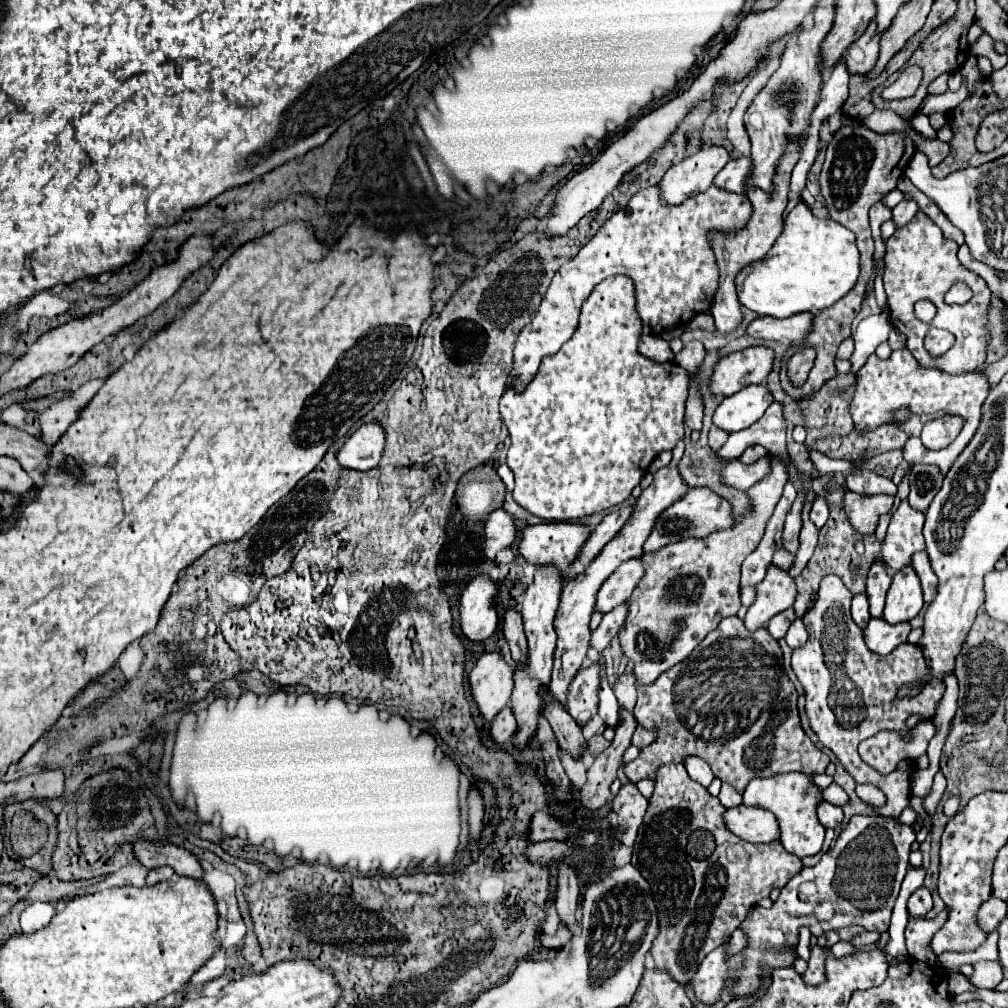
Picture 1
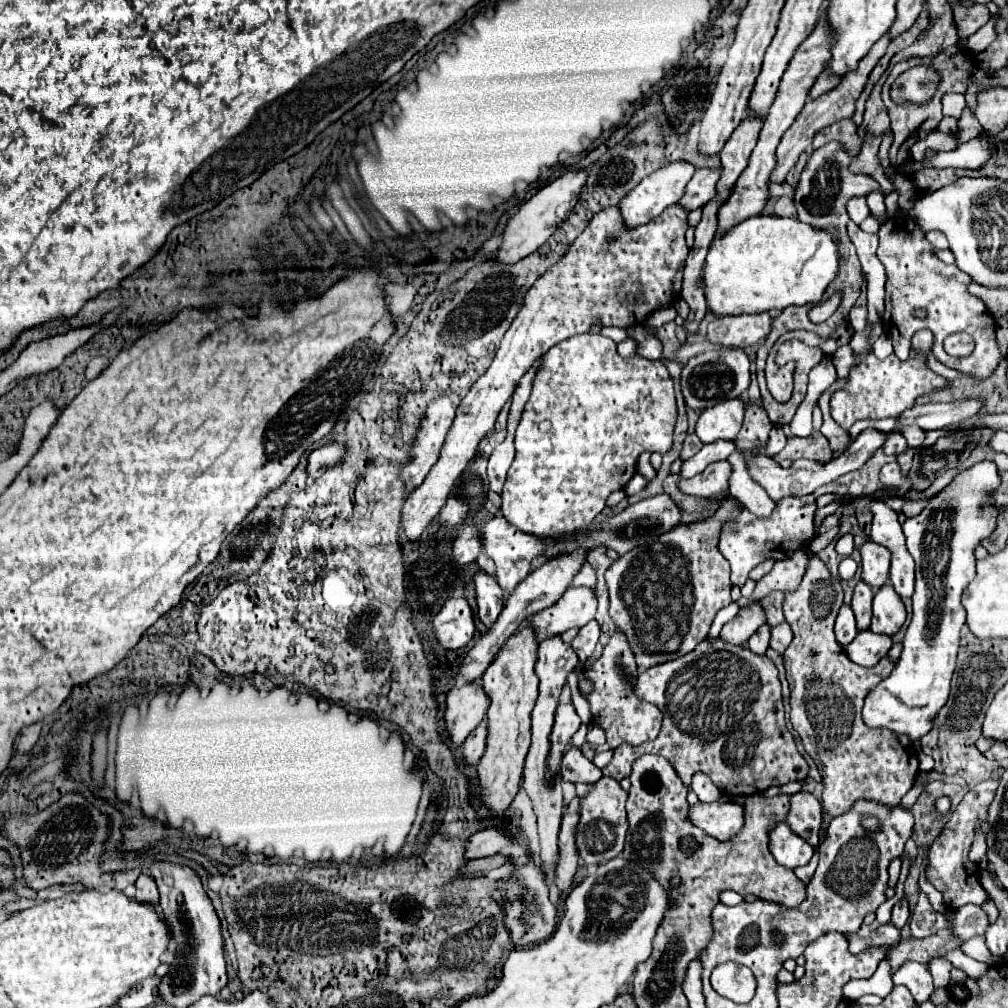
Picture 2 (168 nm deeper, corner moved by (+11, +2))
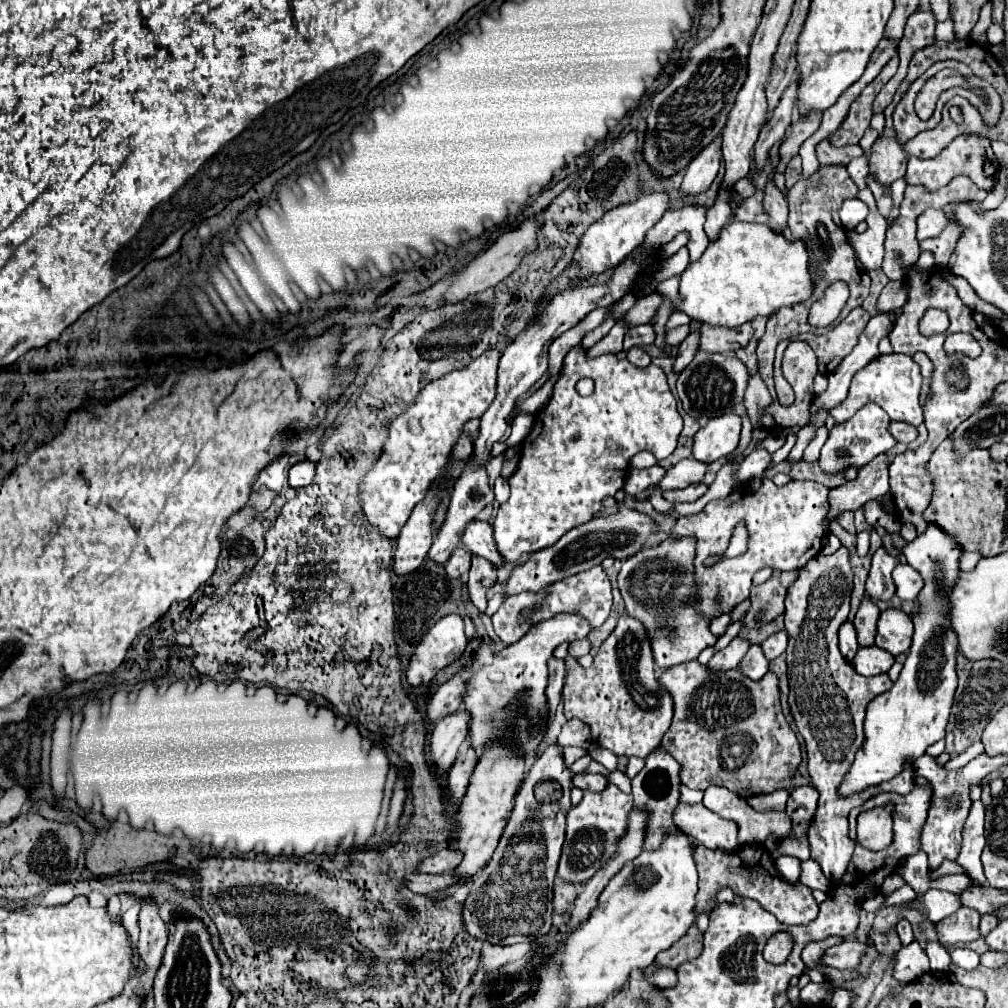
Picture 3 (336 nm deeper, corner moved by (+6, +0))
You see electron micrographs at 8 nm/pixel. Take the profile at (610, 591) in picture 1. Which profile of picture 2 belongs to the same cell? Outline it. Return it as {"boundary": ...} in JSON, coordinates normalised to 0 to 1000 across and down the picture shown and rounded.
{"boundary":[[[563,584],[548,602],[528,610],[524,620],[530,624],[534,638],[558,630],[567,622],[579,622],[591,610],[591,590],[585,584]]]}

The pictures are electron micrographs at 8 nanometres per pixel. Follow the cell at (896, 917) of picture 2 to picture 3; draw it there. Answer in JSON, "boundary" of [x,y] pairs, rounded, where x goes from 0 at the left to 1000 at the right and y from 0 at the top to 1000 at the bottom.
{"boundary":[[[894,912],[888,922],[890,922],[890,928],[892,928],[896,938],[902,938],[906,934],[906,924],[904,924],[904,918],[902,918],[900,912]]]}

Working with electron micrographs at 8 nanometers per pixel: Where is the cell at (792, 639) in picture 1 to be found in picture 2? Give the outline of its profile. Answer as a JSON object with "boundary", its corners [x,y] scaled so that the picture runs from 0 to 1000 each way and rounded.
{"boundary":[[[774,618],[770,620],[766,626],[766,632],[764,632],[764,642],[772,648],[778,648],[780,642],[784,640],[786,636],[786,626],[784,626],[784,620],[782,618]]]}

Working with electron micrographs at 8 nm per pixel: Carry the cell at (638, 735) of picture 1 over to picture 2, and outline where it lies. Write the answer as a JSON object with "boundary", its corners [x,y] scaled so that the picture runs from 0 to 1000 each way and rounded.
{"boundary":[[[611,624],[611,628],[605,632],[603,640],[599,642],[595,654],[591,654],[587,660],[583,660],[581,672],[587,676],[587,686],[579,691],[585,697],[587,715],[595,723],[599,723],[601,737],[605,739],[605,743],[611,743],[617,737],[637,739],[637,737],[653,731],[655,721],[657,721],[657,707],[651,699],[635,695],[627,684],[627,680],[631,680],[633,662],[631,662],[631,654],[627,652],[627,644],[617,626]]]}

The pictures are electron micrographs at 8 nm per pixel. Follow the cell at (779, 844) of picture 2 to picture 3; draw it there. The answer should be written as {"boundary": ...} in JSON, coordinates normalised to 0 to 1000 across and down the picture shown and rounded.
{"boundary":[[[775,848],[771,850],[769,854],[769,860],[771,864],[775,866],[775,870],[783,876],[791,876],[793,870],[795,870],[795,854],[791,850],[785,850],[785,848]]]}

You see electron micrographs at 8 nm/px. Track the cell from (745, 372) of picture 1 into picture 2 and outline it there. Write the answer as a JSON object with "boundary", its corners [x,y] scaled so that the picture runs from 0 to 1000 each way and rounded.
{"boundary":[[[708,346],[694,352],[685,354],[685,358],[679,362],[675,370],[675,386],[681,398],[681,404],[688,408],[702,406],[714,398],[730,396],[740,390],[744,382],[744,356],[734,346]]]}

